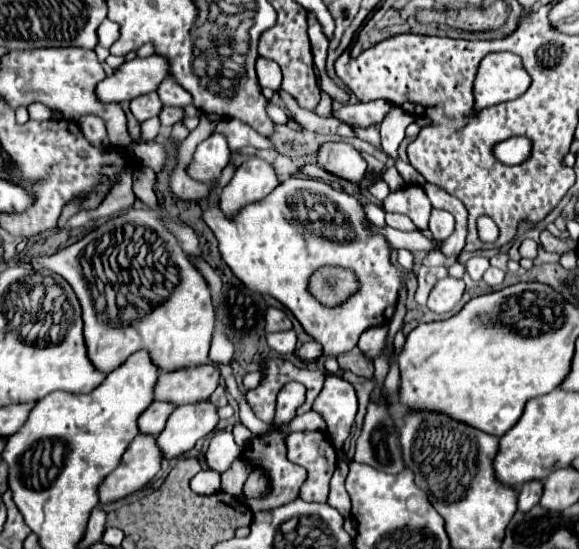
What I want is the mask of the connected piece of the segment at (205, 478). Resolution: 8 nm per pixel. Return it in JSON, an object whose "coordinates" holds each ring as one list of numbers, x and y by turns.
{"coordinates":[[201,470,193,480,191,480,191,488,199,494,213,494,217,490,221,490,221,476,217,476,211,470]]}

